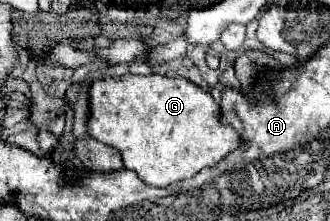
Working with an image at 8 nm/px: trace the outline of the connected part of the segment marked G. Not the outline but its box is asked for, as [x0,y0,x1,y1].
[90,75,240,187]

